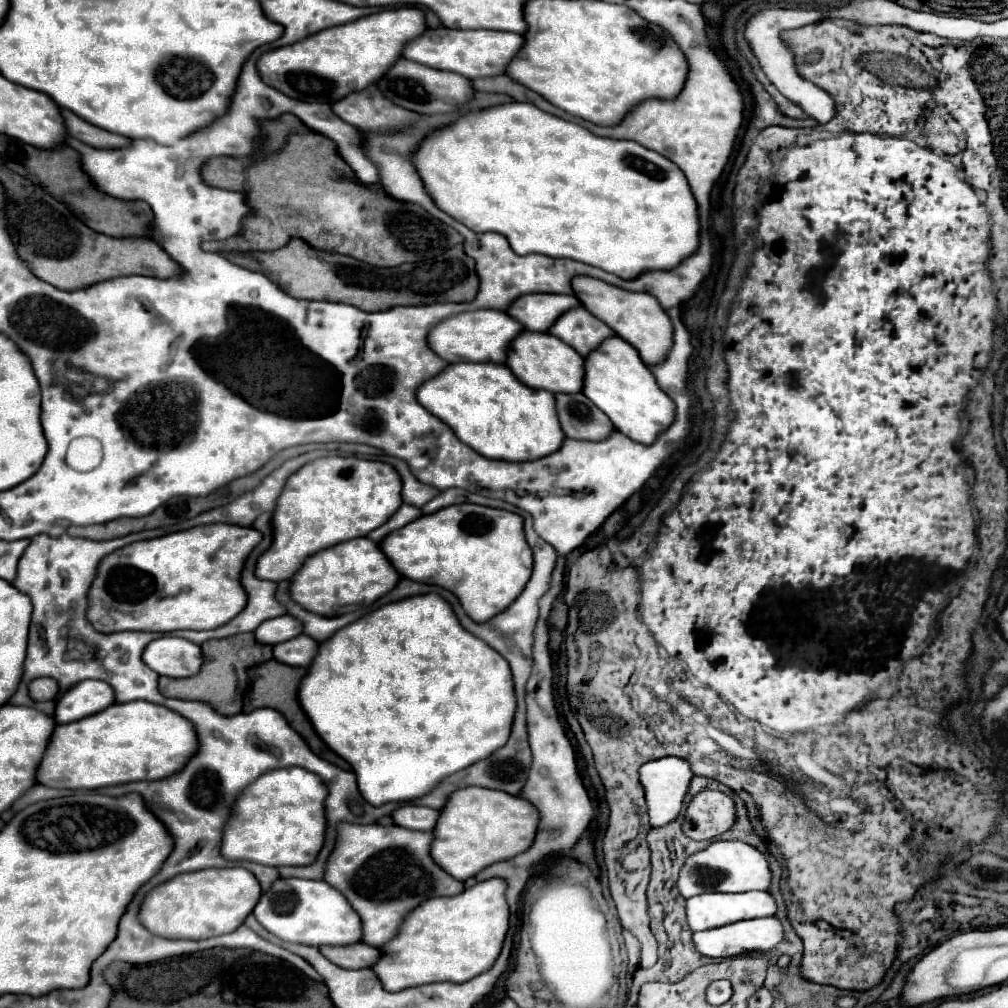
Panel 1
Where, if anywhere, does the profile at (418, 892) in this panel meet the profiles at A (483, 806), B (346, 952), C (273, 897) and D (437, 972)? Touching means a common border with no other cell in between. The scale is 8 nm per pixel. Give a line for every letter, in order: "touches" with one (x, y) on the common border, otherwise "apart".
A: touches (439, 864)
B: touches (369, 945)
C: touches (348, 903)
D: touches (415, 907)

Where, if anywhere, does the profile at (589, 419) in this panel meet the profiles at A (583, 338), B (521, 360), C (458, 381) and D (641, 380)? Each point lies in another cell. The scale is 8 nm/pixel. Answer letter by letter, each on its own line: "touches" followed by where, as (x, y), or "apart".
A: apart
B: touches (566, 391)
C: touches (557, 417)
D: touches (598, 408)

